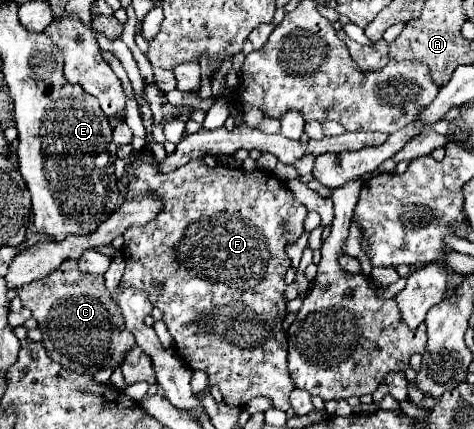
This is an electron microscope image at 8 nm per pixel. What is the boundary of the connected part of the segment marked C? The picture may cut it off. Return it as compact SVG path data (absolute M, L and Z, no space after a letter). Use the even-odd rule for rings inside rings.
M64 261L56 271L46 275L40 281L18 287L18 295L22 305L32 311L32 317L38 321L38 329L42 331L42 345L52 357L52 361L60 363L68 371L76 373L98 373L100 369L110 367L112 371L122 365L126 353L136 345L134 335L124 327L124 317L120 315L118 303L110 297L104 287L102 275L88 275L78 269L78 261Z

